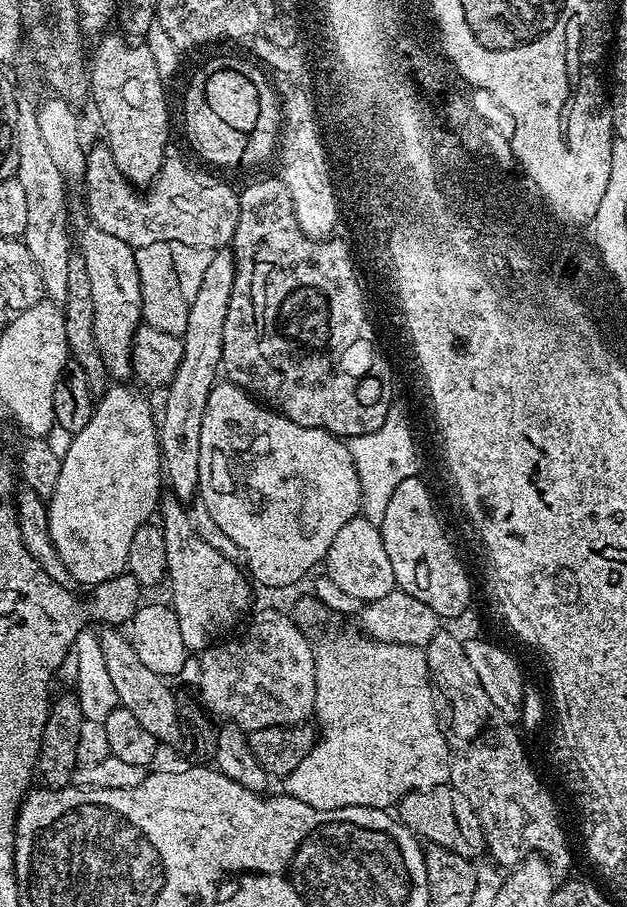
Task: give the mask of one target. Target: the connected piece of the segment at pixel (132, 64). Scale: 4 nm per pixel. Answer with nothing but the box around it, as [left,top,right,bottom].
[90,35,168,186]

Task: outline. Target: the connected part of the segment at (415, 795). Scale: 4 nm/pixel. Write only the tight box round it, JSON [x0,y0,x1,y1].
[398,783,485,857]

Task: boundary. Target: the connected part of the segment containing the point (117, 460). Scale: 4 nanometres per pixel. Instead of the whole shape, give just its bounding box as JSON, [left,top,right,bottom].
[47,386,162,586]

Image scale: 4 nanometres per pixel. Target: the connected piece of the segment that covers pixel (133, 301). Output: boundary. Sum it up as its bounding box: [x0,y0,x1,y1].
[74,222,143,382]

